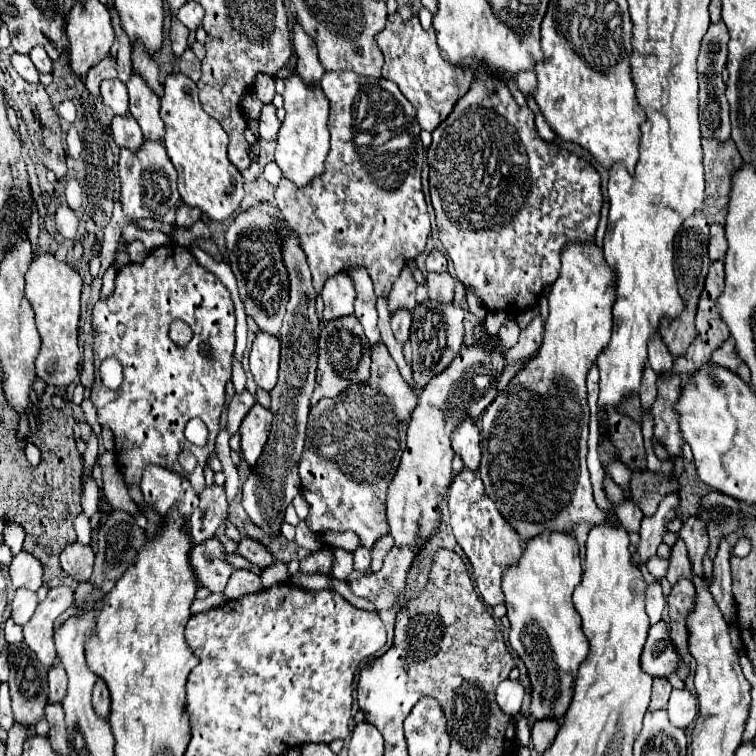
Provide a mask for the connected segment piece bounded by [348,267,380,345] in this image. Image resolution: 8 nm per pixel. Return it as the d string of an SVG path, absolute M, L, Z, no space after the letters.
M362 267L348 269L348 273L350 273L350 277L354 277L354 285L356 285L356 293L358 293L356 303L354 303L354 315L362 323L370 345L378 345L380 343L380 331L376 325L378 313L376 313L376 295L374 295L372 281L370 281L366 269L362 269Z

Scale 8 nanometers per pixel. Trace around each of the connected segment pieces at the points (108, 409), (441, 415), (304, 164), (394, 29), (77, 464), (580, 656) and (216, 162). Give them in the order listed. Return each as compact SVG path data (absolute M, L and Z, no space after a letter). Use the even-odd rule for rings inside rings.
M176 243L164 245L160 249L154 249L144 263L128 263L118 269L116 275L116 289L110 297L100 297L92 311L92 329L94 329L94 365L96 369L102 365L104 359L114 357L124 367L124 381L122 385L112 391L104 387L102 379L96 377L90 401L96 407L98 423L108 425L114 433L116 441L116 461L120 471L124 473L126 485L140 483L140 477L144 473L144 467L148 465L162 465L170 471L176 471L178 475L186 477L196 493L204 491L204 467L214 453L214 439L220 431L220 415L224 407L224 385L232 375L232 351L234 351L234 305L230 299L228 289L220 283L220 279L210 273L206 267L202 267L194 255ZM182 319L190 325L194 337L188 345L178 347L168 337L170 323ZM198 343L210 343L212 357L206 359L198 355ZM192 417L200 417L208 425L208 445L196 447L184 437L184 427ZM180 449L190 449L196 455L196 469L194 473L186 475L184 469L178 463Z
M476 343L462 347L450 369L436 375L420 393L418 405L412 411L412 419L406 431L406 449L398 471L388 487L388 525L396 547L410 547L420 551L440 531L442 501L452 475L454 451L450 437L466 417L478 421L480 413L494 401L496 383L504 371L500 353L486 353Z
M296 73L286 79L286 91L282 97L284 97L286 117L278 131L276 163L282 169L282 177L290 179L296 187L306 187L314 177L324 173L326 155L330 151L330 133L326 127L328 99L322 93L320 85L306 87Z
M398 13L388 15L386 27L378 33L376 41L384 53L382 77L394 81L402 95L414 105L420 127L434 131L452 113L456 101L466 95L474 79L474 71L450 65L436 45L436 33L422 29L418 17L402 23Z
M52 385L46 387L44 397L40 399L40 419L42 419L42 423L38 425L36 433L28 435L28 439L34 445L38 445L41 462L37 466L32 466L34 469L30 469L30 477L34 477L34 481L26 481L26 489L30 489L30 493L34 493L34 497L38 497L38 501L40 501L42 521L38 521L38 525L42 525L42 529L38 529L38 537L34 537L34 533L30 533L30 529L26 529L26 537L30 537L30 541L34 541L34 549L30 549L30 553L34 557L38 557L40 563L44 565L44 581L50 581L62 573L62 567L58 561L62 549L76 541L72 523L74 523L76 515L82 511L82 507L80 507L82 457L76 451L76 441L74 441L74 431L72 431L74 417L72 417L70 401L64 395L64 389L58 389ZM56 395L62 395L62 399L66 401L64 409L56 409L52 405L52 397L56 397Z
M542 533L526 543L518 565L502 577L510 619L510 647L528 669L532 685L528 713L520 713L526 723L556 719L562 721L574 697L578 667L588 657L588 639L582 633L580 617L572 605L572 591L582 581L582 561L578 545L568 533Z
M184 73L166 77L164 95L160 97L160 115L166 123L164 147L178 171L178 191L186 205L198 207L214 221L228 219L244 197L242 173L228 161L228 135L200 105L196 83Z

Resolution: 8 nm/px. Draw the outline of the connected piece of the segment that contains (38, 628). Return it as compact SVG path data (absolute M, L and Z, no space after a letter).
M60 585L52 587L48 597L36 607L32 619L24 625L24 641L36 653L42 665L52 667L56 661L56 649L52 641L54 621L72 605L74 589Z

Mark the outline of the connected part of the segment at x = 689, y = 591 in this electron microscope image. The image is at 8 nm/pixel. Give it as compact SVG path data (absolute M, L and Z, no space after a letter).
M680 579L670 593L670 637L686 661L686 665L694 671L696 661L688 651L688 613L694 611L694 583L688 579Z

